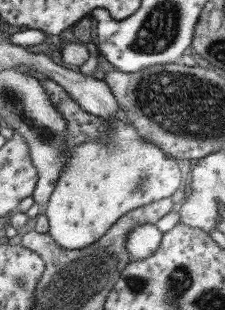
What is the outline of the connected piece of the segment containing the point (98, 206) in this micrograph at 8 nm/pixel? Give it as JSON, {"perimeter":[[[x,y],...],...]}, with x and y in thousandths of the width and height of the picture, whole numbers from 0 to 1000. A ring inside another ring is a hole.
{"perimeter":[[[551,374],[498,377],[489,387],[480,381],[453,381],[484,390],[484,400],[502,406],[493,426],[502,435],[484,455],[373,455],[364,465],[342,465],[316,474],[316,513],[302,542],[284,548],[276,574],[267,574],[253,603],[240,610],[236,629],[222,635],[218,658],[187,674],[204,694],[213,694],[222,713],[222,755],[240,765],[240,774],[271,787],[284,800],[298,803],[360,803],[413,790],[413,781],[431,774],[453,774],[458,761],[524,716],[524,710],[551,703],[556,694],[569,694],[587,681],[604,681],[631,665],[653,658],[676,658],[680,652],[702,652],[729,639],[760,635],[764,626],[782,626],[800,613],[800,600],[818,590],[818,568],[831,561],[827,542],[800,542],[791,529],[804,523],[796,513],[756,510],[724,477],[711,477],[698,465],[684,465],[676,455],[649,452],[604,413],[600,400],[560,384]]]}

